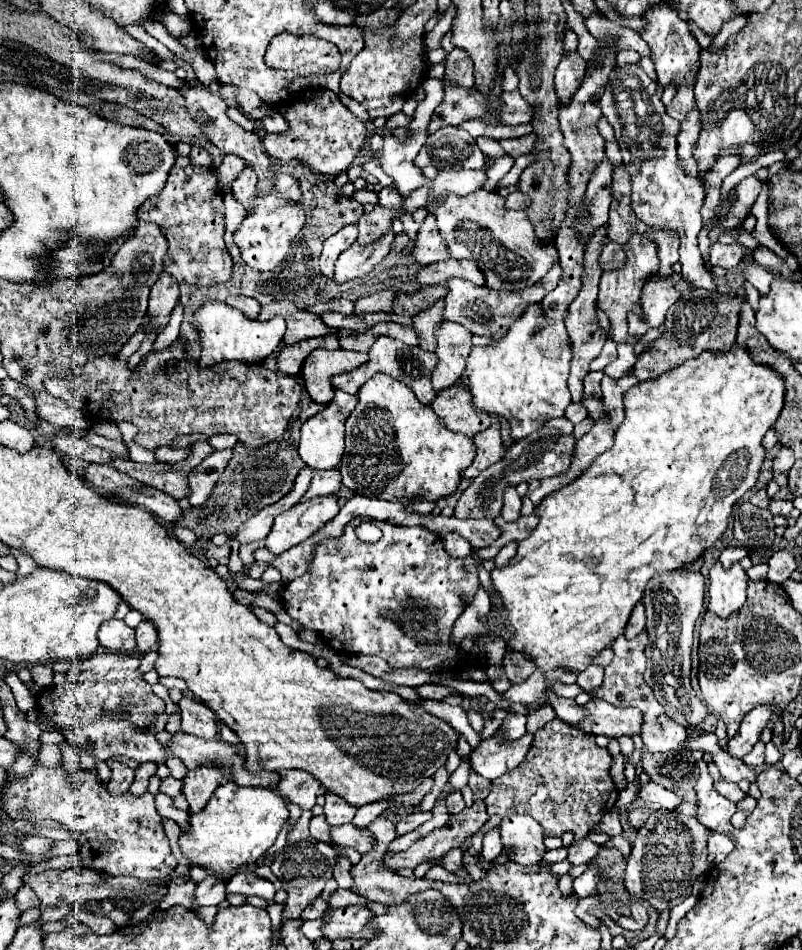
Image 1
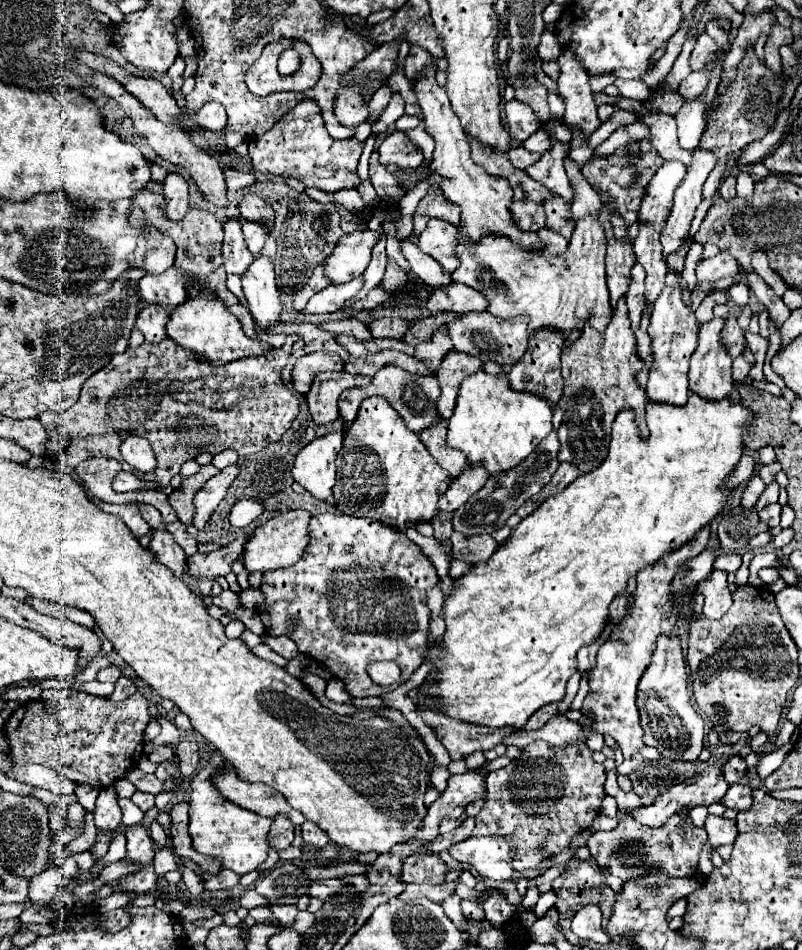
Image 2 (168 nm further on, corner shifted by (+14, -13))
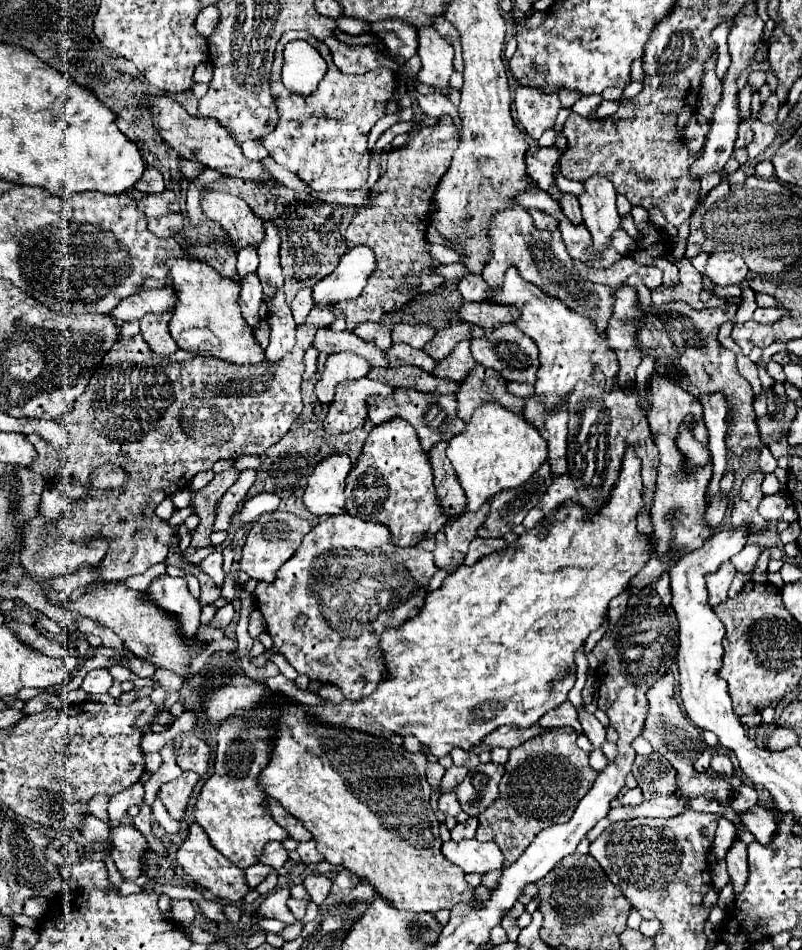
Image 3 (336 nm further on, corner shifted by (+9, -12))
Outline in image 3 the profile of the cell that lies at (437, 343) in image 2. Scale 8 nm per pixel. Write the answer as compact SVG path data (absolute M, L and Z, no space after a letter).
M465 340L465 342L459 342L459 346L451 352L451 356L447 356L437 364L435 376L453 380L453 382L463 382L465 374L469 374L469 370L473 370L475 364L477 362L469 354L469 342Z

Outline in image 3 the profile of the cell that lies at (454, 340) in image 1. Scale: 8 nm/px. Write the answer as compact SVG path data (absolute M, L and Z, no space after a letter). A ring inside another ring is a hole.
M477 366L477 368L463 380L463 384L457 392L459 418L469 422L469 418L473 416L477 406L483 406L485 402L499 402L501 406L507 406L515 414L523 416L525 404L521 402L521 398L513 396L507 390L505 378L501 378L501 374L497 374L495 370L489 370L485 366ZM477 368L479 368L479 378L477 378Z

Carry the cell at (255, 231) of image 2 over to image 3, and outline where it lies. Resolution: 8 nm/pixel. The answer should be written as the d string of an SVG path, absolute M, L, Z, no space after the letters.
M255 248L239 250L239 254L237 254L237 274L239 274L239 278L245 278L245 276L257 272L257 264L259 264L259 258L257 258Z

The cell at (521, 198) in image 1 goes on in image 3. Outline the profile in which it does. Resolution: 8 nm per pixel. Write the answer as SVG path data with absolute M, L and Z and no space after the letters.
M531 210L529 214L531 214L537 228L543 228L543 230L557 230L559 228L557 220L551 214L545 214L545 212L539 212L539 210Z

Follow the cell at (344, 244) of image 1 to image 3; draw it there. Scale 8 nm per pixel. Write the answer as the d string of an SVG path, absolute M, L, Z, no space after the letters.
M303 288L295 298L293 302L289 304L291 312L293 312L293 318L295 318L295 324L303 324L309 310L311 310L313 302L311 302L311 288Z

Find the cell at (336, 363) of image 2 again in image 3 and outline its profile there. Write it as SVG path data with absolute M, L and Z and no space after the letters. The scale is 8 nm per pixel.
M349 352L331 354L327 360L327 368L319 374L319 380L315 384L315 394L319 402L329 404L335 400L335 388L343 380L359 380L369 374L373 366L365 362L365 358Z

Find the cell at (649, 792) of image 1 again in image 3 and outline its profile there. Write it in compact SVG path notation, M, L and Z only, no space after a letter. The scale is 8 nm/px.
M639 787L629 789L629 788L623 788L623 792L619 794L619 800L622 805L631 805L635 806L637 804L640 804L643 801L643 794Z

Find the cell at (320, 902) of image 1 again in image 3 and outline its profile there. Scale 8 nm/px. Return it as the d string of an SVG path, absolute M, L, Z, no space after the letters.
M289 898L287 900L287 908L291 910L291 914L301 920L305 916L305 908L307 908L307 900L295 900L295 898Z

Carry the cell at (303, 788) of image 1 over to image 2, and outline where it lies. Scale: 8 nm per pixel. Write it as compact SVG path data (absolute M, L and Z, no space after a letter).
M276 815L274 823L272 823L272 831L270 831L270 845L274 849L286 849L292 845L294 839L294 827L290 819L284 819L284 815Z

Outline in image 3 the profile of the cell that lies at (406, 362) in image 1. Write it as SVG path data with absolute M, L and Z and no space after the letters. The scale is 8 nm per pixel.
M399 388L391 398L381 398L381 396L369 398L367 408L369 408L369 420L373 424L381 424L393 418L407 420L415 428L425 454L429 454L429 450L437 442L449 442L453 436L465 432L465 422L457 418L457 400L455 396L449 394L423 394L417 390Z

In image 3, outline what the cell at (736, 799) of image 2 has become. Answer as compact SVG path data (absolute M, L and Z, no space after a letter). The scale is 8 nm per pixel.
M753 806L749 812L741 814L747 830L757 838L759 844L769 846L773 840L773 834L777 832L777 822L775 822L775 812L767 812L763 806Z

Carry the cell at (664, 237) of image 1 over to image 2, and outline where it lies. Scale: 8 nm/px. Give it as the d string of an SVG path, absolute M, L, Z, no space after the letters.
M700 149L694 151L692 165L688 167L688 173L686 173L682 185L676 189L668 223L660 235L660 241L664 247L664 257L674 253L682 245L682 239L686 237L686 233L690 231L694 211L702 201L702 195L700 195L702 185L704 185L706 177L710 175L710 171L714 169L714 165L716 165L716 157L712 153L700 151Z

